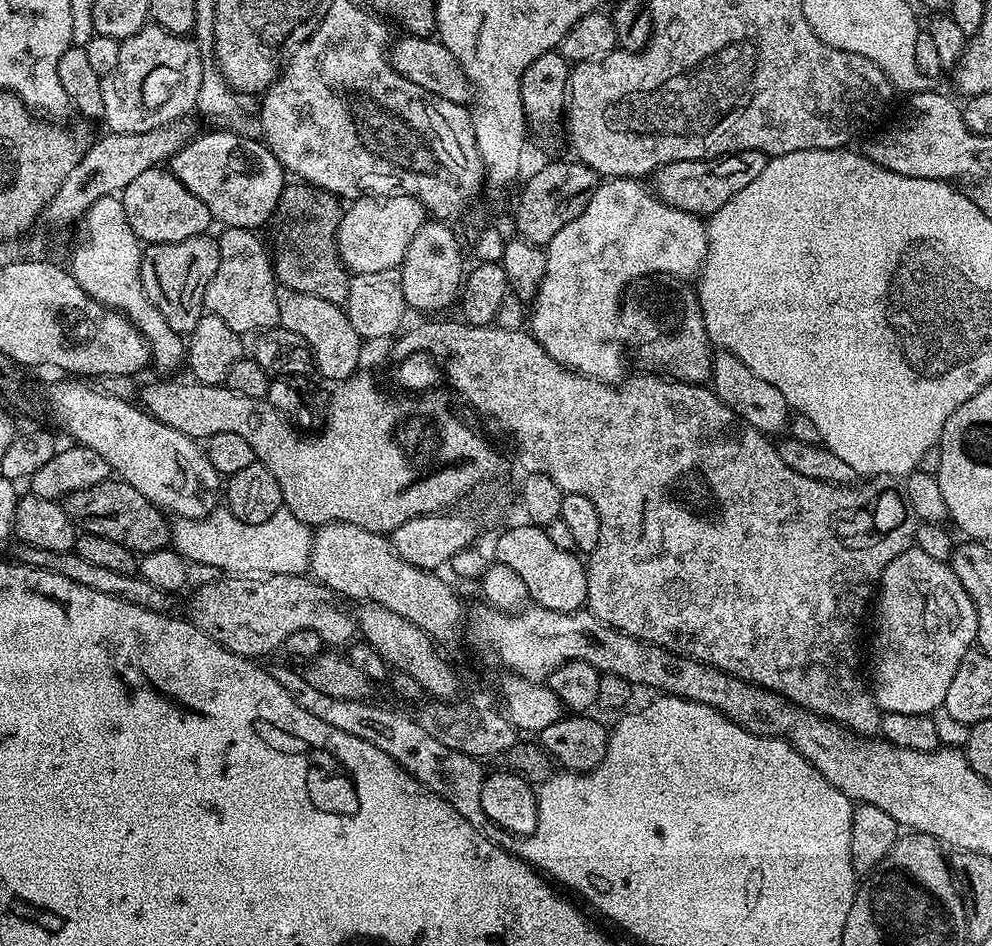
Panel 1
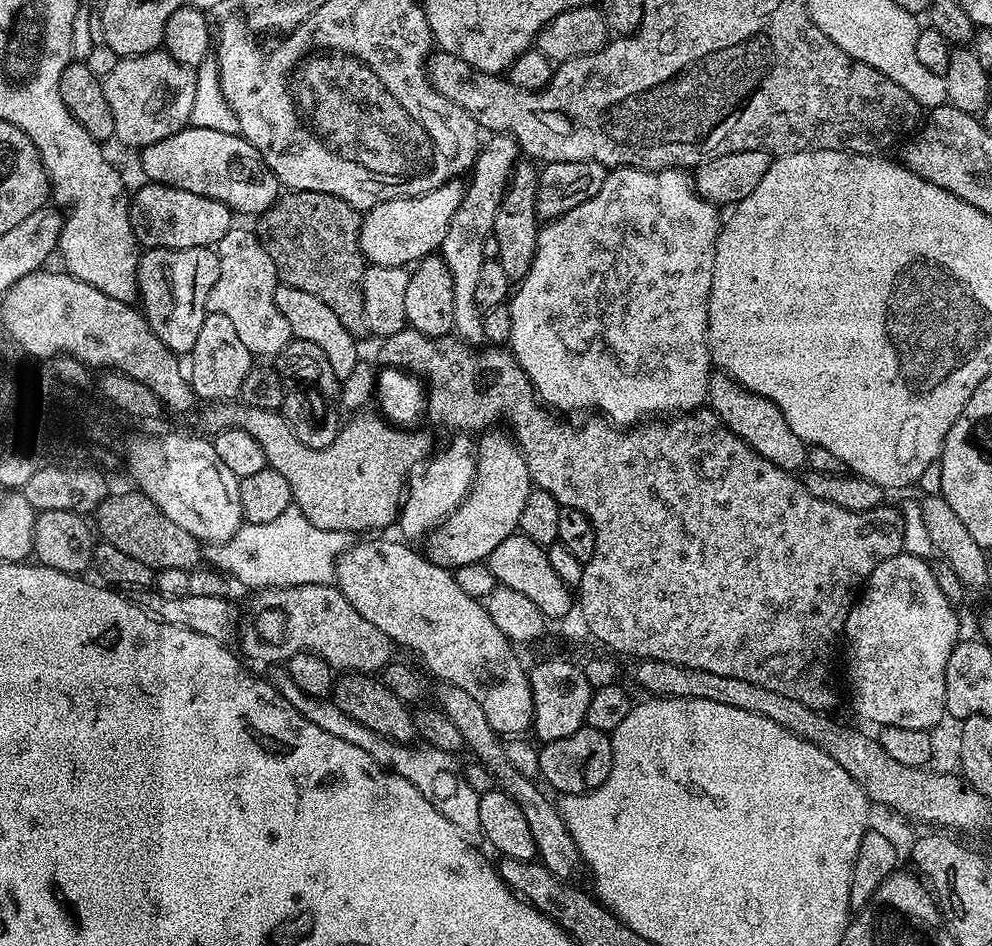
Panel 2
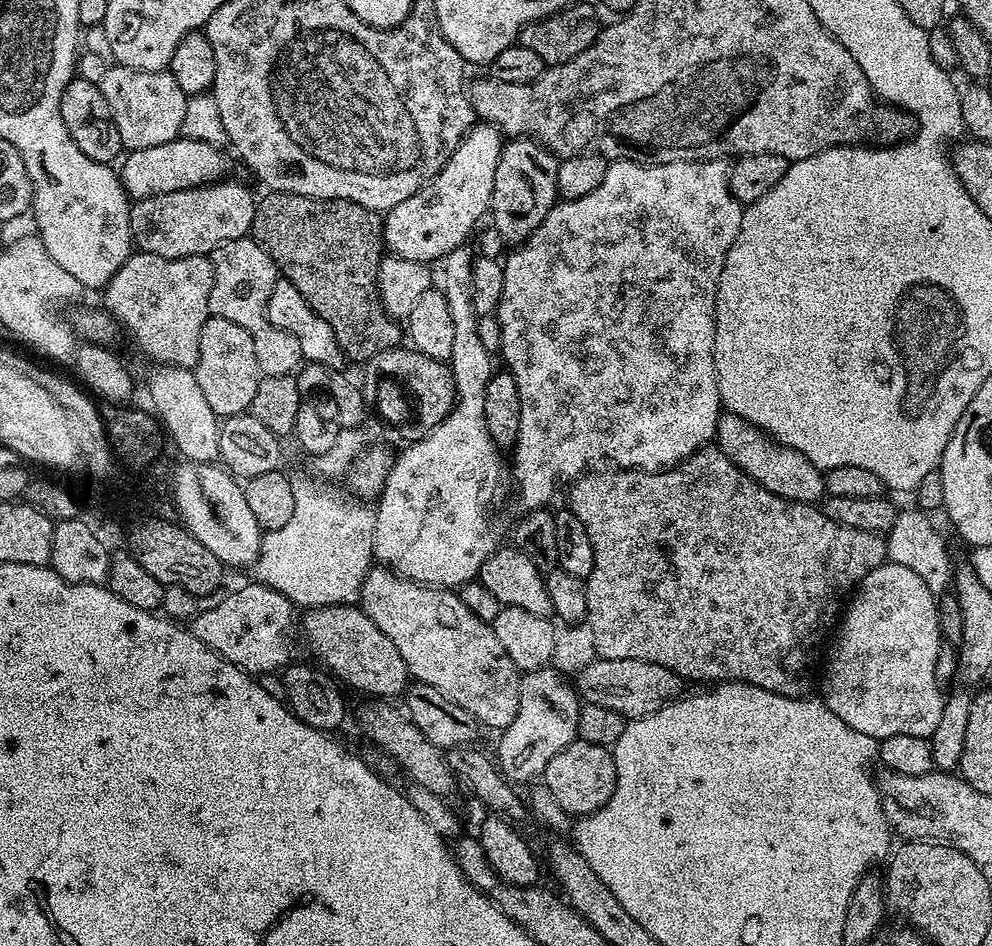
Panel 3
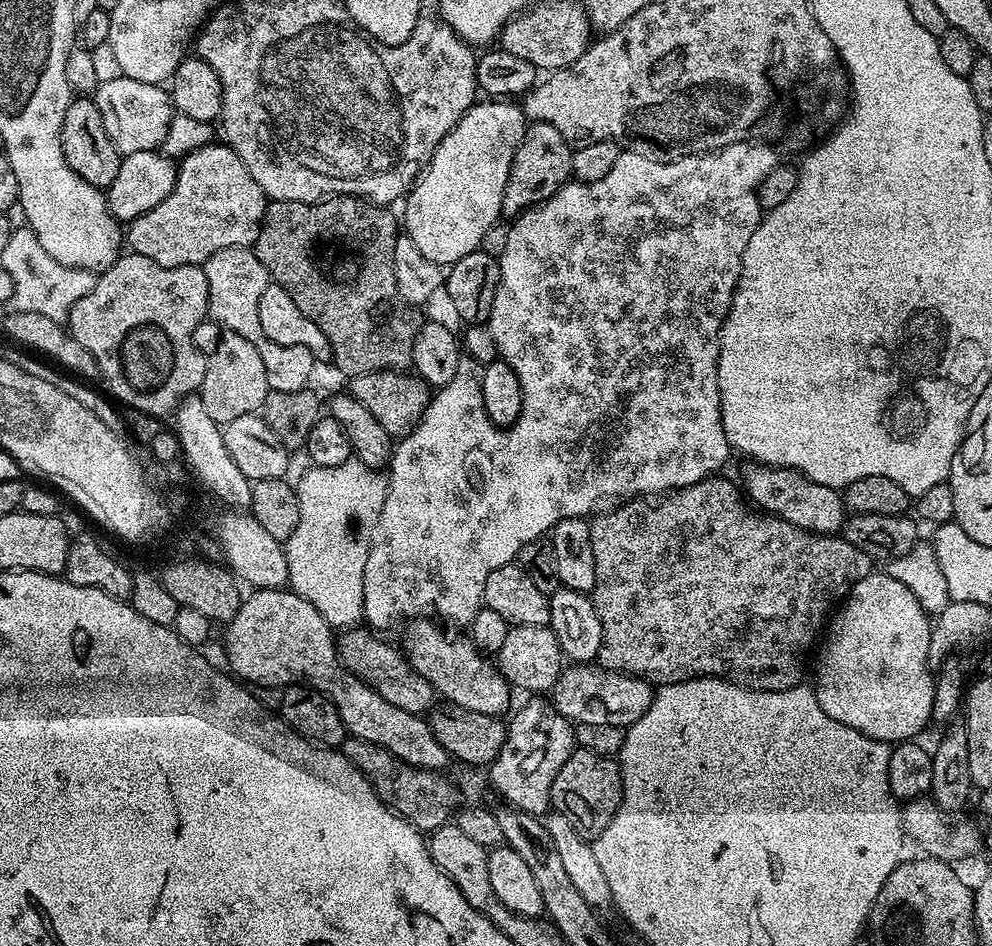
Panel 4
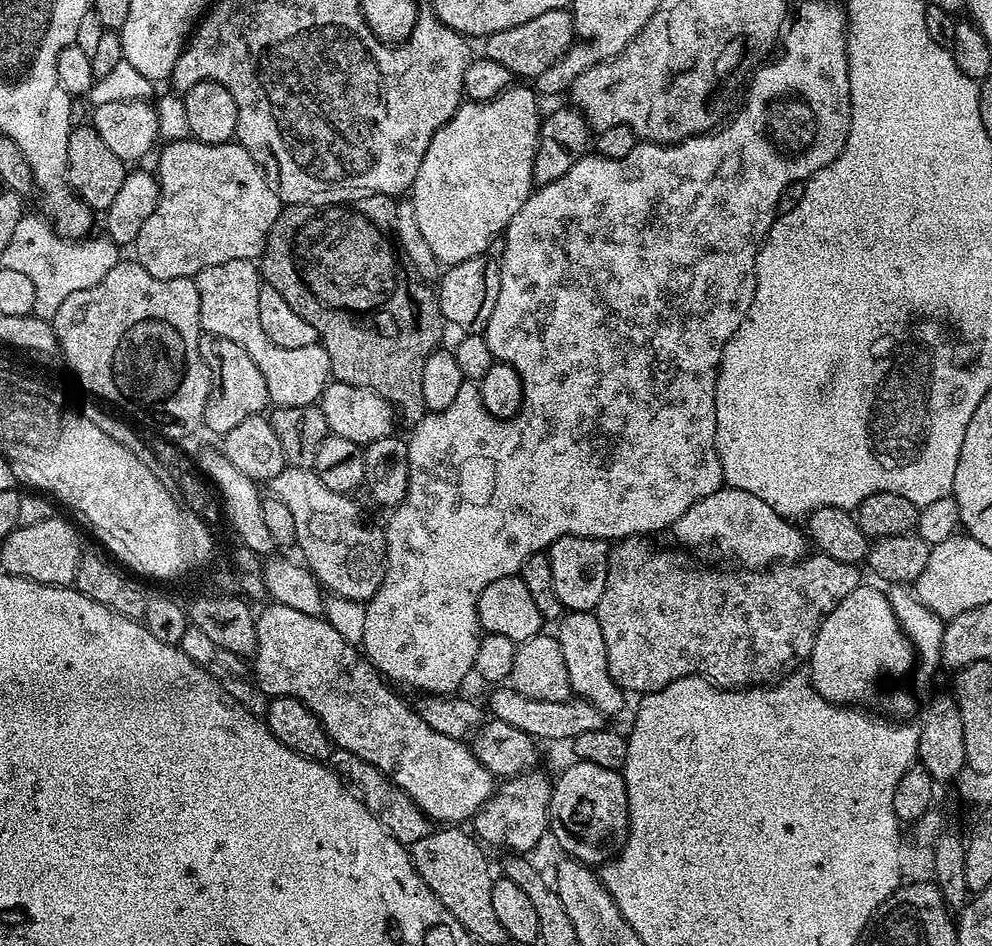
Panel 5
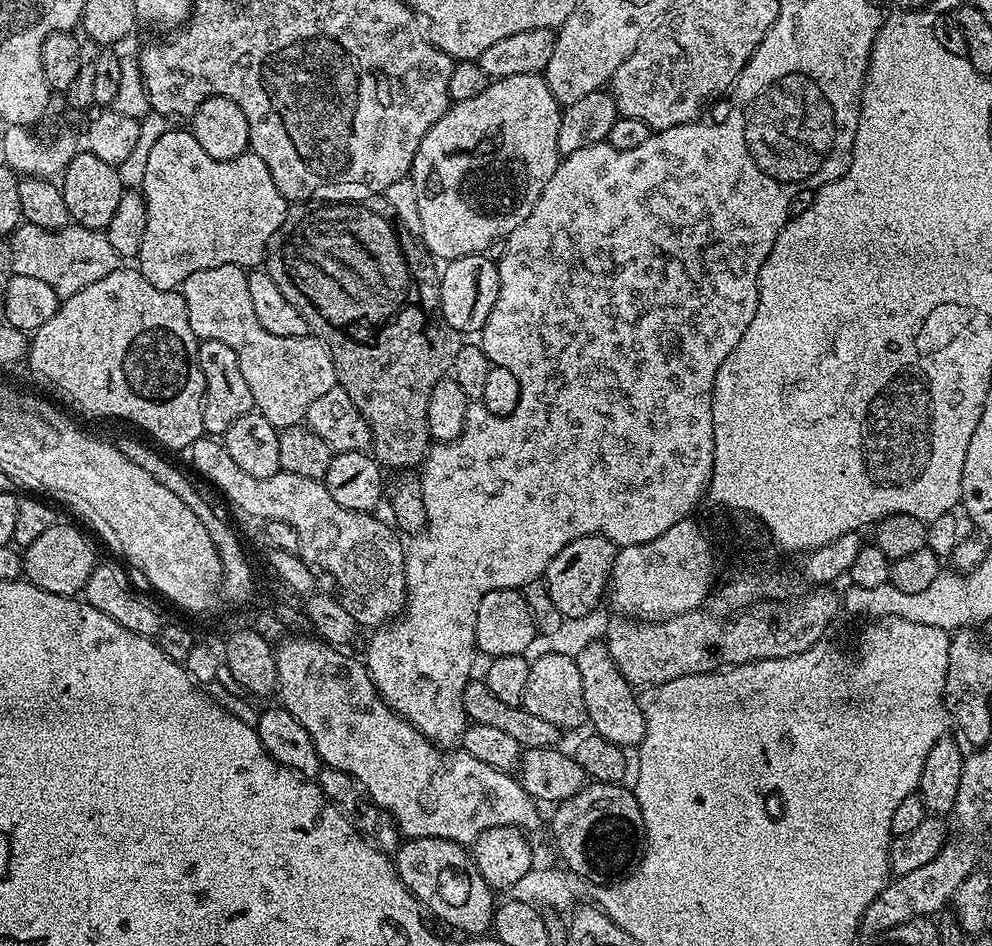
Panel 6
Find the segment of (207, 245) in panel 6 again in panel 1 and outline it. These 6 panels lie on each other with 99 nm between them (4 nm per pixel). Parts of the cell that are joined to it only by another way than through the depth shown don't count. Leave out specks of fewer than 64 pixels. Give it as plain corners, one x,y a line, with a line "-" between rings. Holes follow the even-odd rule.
164,166
138,174
138,178
124,188
122,199
126,222
130,222
130,230
134,230
145,245
186,242
186,238
205,235
211,229
208,227
214,224
206,202
190,194
190,190
186,190
186,186
182,186
182,182
178,182
178,178

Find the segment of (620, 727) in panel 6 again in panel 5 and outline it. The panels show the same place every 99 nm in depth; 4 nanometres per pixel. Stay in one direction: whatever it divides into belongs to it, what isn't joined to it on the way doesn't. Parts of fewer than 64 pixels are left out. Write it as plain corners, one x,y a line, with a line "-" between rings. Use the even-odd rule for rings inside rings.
568,612
559,621
558,627
560,629
555,629
554,635
557,642
560,643
562,659
566,661
566,674
570,674
570,686
573,693
579,699
590,702
604,713
605,717
612,718
615,712
623,710
626,693
623,688
616,685
614,678
610,678
610,666
606,662
606,641
602,639
602,626
598,626
598,618
590,612

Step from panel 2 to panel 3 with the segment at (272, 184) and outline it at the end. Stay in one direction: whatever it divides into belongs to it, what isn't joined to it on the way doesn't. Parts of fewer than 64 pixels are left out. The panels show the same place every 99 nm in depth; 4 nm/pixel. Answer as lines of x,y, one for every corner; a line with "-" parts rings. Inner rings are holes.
180,136
170,142
162,142
162,146
146,146
145,148
131,149
123,157
124,165
119,165
118,175
124,183
124,191
128,193
133,201
145,200
158,194
170,194
187,188
201,188
204,184
217,183
229,175
228,160
225,153
207,142
191,140
188,137

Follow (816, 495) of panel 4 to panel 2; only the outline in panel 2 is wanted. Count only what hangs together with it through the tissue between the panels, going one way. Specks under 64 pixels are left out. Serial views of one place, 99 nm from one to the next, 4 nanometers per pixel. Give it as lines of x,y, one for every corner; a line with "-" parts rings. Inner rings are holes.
716,370
708,383
706,404
733,434
742,438
742,442
749,444
759,456
766,458
766,462
774,462
774,466
791,473
795,473
796,468
805,467
808,448
798,438
798,434
790,430
782,410
778,410
773,400
746,390
732,376
728,376
723,370

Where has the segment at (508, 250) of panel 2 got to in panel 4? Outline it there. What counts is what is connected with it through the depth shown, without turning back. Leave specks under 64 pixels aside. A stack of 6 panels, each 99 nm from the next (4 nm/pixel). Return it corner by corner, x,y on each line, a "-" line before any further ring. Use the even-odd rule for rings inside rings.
531,121
528,129
524,131
524,137
514,154
514,162
510,166
510,178
506,182
506,194
502,194
503,215
508,216
508,218
515,218
520,213
527,212
530,208
535,208
546,198
550,198
555,194
562,185
569,183
572,176
573,151
573,145
568,144
566,138
562,138
562,134
558,134
558,130
554,130
554,126
550,126
550,122

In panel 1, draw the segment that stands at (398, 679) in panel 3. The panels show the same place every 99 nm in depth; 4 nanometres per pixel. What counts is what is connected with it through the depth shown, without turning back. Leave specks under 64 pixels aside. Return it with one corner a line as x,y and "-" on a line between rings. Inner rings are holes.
304,574
233,575
197,587
192,593
192,623
208,636
213,636
223,648
239,656
268,656
275,648
276,651
283,649
286,638
298,630
312,630
328,646
351,645
358,632
355,619
350,612
348,616
347,610
340,605
343,603
334,593

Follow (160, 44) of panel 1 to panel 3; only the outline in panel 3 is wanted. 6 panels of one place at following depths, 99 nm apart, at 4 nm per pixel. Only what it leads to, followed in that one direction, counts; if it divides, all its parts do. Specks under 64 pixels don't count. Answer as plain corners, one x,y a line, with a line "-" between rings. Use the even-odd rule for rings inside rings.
109,66
106,78
102,78
99,85
125,149
162,146
162,142
170,142
181,135
180,127
189,97
178,82
174,82
171,71
147,72

